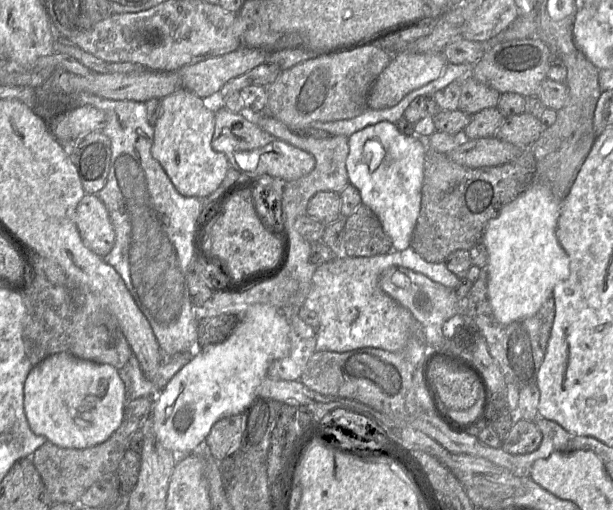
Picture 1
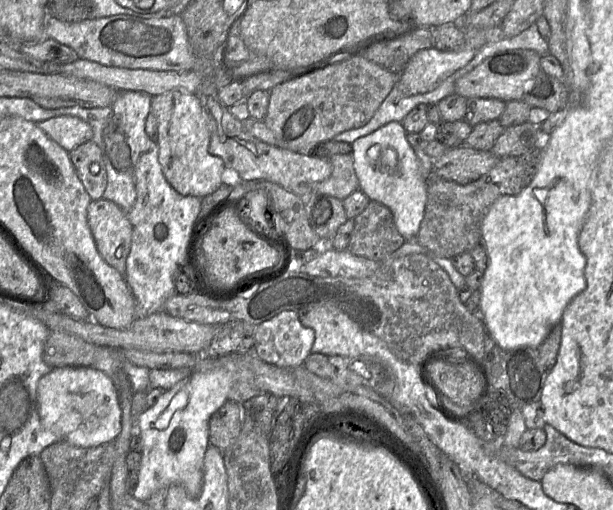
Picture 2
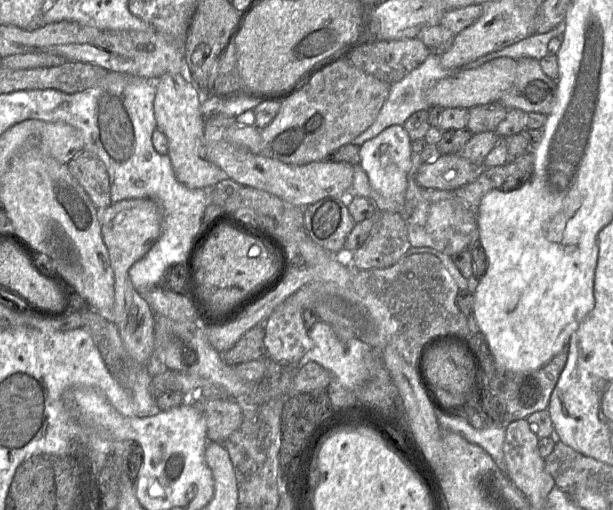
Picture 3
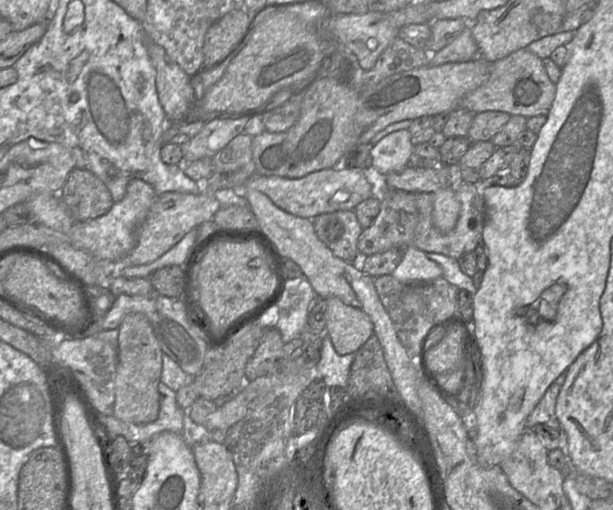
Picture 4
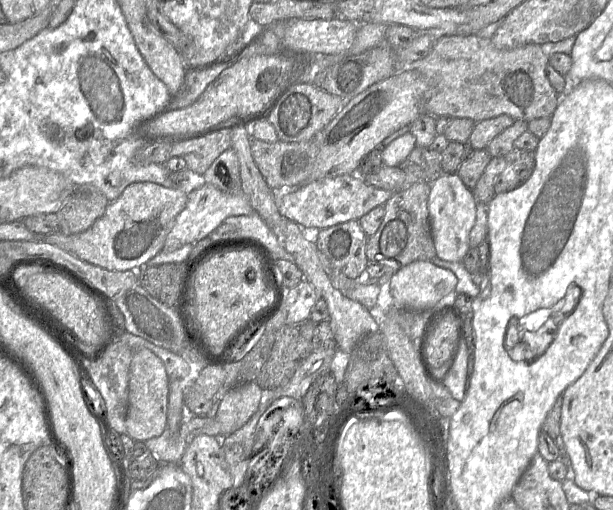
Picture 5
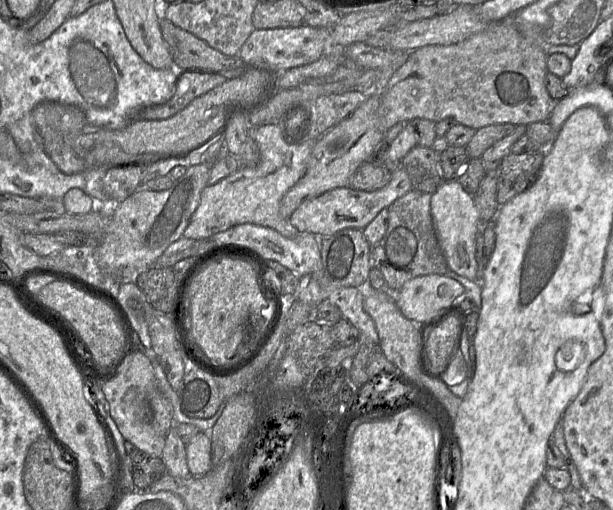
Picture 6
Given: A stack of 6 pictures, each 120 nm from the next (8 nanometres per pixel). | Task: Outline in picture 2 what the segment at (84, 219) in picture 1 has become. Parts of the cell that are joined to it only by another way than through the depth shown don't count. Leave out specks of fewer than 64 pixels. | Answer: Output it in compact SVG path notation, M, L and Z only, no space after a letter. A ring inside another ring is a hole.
M104 198L92 200L87 208L87 220L103 259L125 276L133 227L123 210Z

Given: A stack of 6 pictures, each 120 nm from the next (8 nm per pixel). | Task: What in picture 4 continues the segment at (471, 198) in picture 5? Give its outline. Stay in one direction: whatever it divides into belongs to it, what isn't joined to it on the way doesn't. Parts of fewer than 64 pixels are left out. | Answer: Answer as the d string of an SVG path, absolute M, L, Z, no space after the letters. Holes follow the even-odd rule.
M452 187L439 189L433 193L432 221L443 234L452 231L460 214L460 202Z

